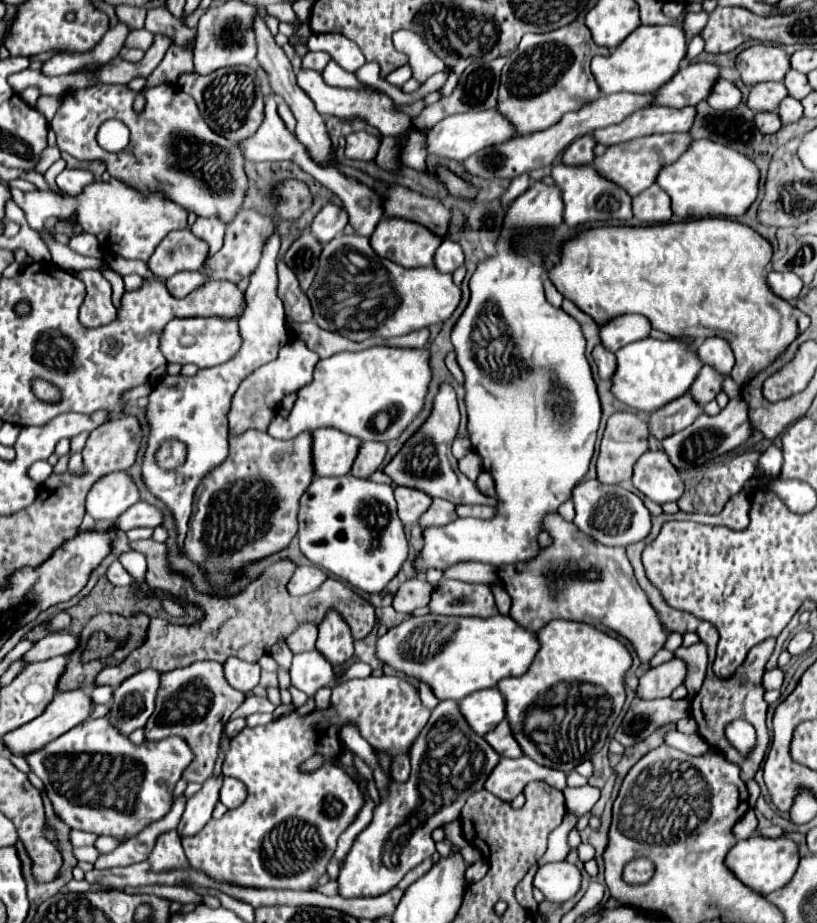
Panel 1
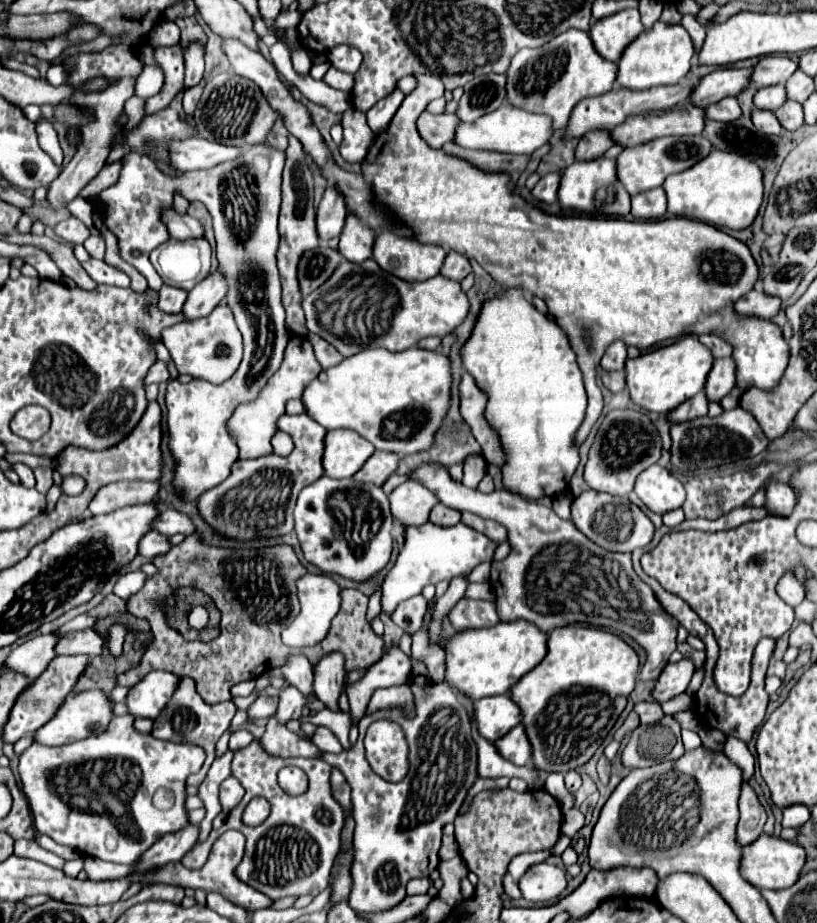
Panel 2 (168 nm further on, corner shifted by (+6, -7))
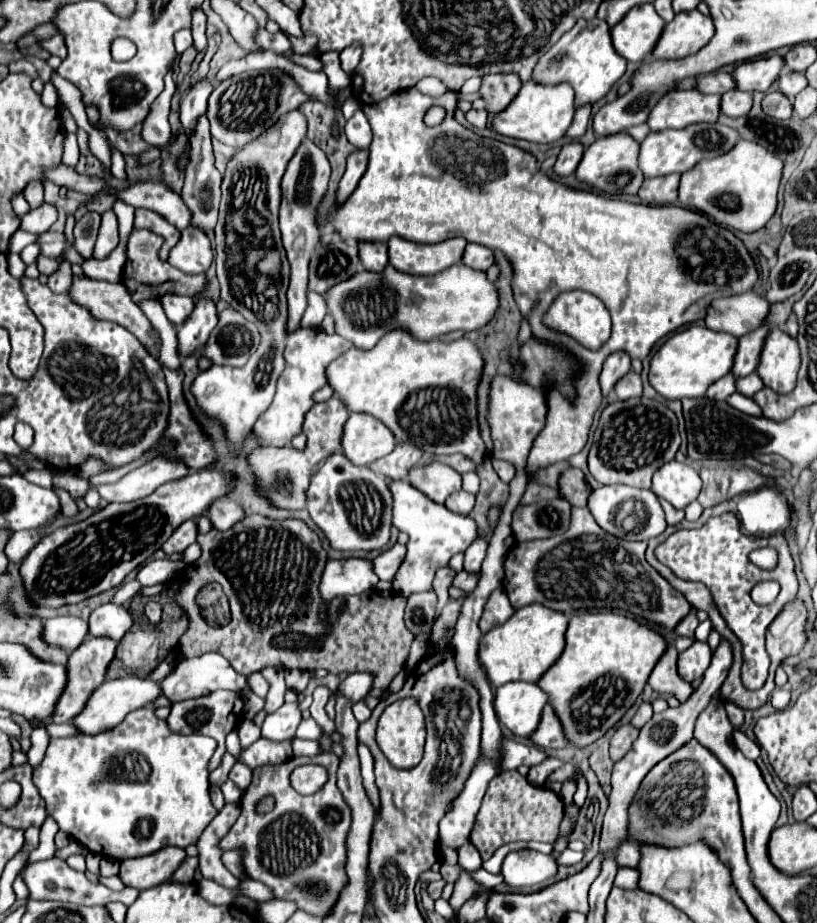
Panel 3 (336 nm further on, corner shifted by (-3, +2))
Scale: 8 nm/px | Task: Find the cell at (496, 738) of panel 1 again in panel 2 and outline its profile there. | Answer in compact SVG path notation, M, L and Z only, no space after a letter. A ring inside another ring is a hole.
M516 725L508 735L504 735L504 739L498 739L496 747L500 747L504 759L512 761L514 765L528 765L532 761L532 745L524 725Z

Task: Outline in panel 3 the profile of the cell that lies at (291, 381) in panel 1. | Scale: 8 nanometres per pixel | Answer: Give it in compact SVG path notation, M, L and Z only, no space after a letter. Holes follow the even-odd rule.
M299 328L289 334L285 346L285 370L277 382L277 392L271 406L253 426L257 446L289 446L291 438L301 432L301 424L313 406L313 392L325 386L325 368L353 344L337 334L325 334L319 328Z

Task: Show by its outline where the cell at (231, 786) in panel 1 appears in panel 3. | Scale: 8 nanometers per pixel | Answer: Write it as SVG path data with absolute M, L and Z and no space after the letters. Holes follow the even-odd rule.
M237 762L237 764L233 766L233 770L229 772L229 778L231 778L241 790L247 790L247 786L249 786L249 782L251 782L251 768L245 766L245 764L241 764L241 762Z

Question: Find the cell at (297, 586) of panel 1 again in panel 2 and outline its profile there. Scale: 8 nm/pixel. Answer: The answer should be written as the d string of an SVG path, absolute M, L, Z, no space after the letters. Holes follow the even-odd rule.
M306 573L300 583L298 583L298 597L300 597L300 605L302 611L300 615L288 625L281 633L282 641L289 647L314 647L318 645L330 631L330 623L334 619L334 615L340 609L340 591L342 587L330 577L330 575L312 575Z

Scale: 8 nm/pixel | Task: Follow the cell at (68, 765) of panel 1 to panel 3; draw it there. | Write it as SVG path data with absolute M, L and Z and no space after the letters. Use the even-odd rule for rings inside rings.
M153 708L133 710L113 730L95 736L53 738L43 762L33 770L33 784L45 800L47 814L59 824L59 830L81 842L89 852L117 860L147 856L163 846L187 848L195 844L213 820L217 810L209 800L207 762L215 752L215 742L201 734L175 734L165 720L153 714Z

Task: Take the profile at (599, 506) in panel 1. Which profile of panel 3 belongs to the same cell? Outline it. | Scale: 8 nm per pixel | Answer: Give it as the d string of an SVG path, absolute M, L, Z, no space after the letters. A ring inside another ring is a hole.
M599 486L589 496L589 510L595 518L595 522L615 538L629 538L629 540L649 540L659 536L665 528L665 512L657 500L657 496L651 490L641 490L633 486Z

